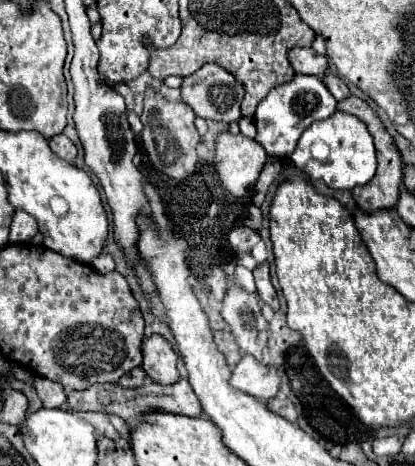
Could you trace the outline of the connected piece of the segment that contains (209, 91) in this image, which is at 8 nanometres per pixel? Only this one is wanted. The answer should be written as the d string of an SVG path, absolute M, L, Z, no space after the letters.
M204 64L200 70L186 76L182 80L180 92L182 92L182 102L186 102L200 118L218 120L218 122L226 122L226 124L238 122L242 118L240 116L240 102L242 102L244 90L234 80L234 76L230 72L226 72L224 68L220 68L218 64Z

